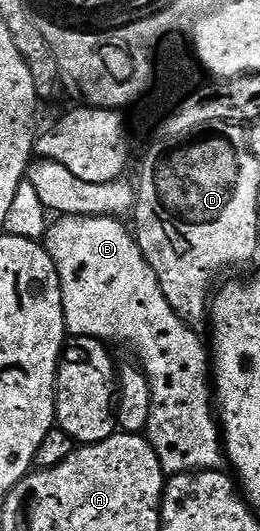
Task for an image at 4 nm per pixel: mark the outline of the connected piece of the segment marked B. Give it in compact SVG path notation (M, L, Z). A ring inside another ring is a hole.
M59 216L54 219L48 225L47 232L45 235L45 245L47 247L47 251L49 252L49 256L53 260L53 264L57 268L57 272L59 273L59 283L61 284L61 292L63 293L63 319L65 320L65 324L67 325L68 335L74 336L76 338L95 338L98 342L104 344L112 344L111 342L116 342L119 346L128 346L129 349L135 353L134 361L137 363L140 370L143 371L143 375L147 377L147 383L149 384L149 388L151 389L151 411L149 412L149 420L147 421L147 428L145 431L145 437L148 442L150 442L151 446L157 452L157 460L161 460L161 468L163 469L164 475L170 476L173 474L194 474L196 470L218 470L220 467L224 465L225 462L225 447L223 445L223 440L221 437L221 427L217 421L217 410L213 405L213 370L209 365L209 350L205 345L204 339L203 342L201 339L195 335L196 331L192 329L192 327L188 326L186 322L183 322L179 316L175 312L173 312L173 308L169 308L169 300L165 300L165 292L161 292L161 284L157 280L157 272L153 272L153 268L150 264L145 260L145 256L141 252L141 248L139 247L139 243L135 241L135 235L132 233L130 229L127 230L122 226L123 222L120 221L118 217L112 216Z

